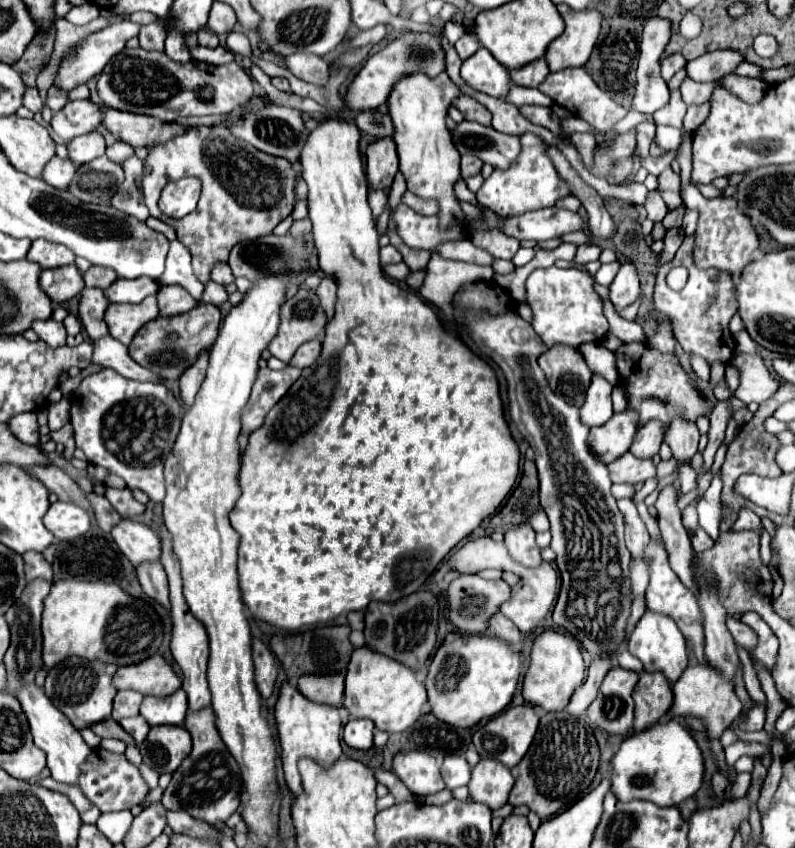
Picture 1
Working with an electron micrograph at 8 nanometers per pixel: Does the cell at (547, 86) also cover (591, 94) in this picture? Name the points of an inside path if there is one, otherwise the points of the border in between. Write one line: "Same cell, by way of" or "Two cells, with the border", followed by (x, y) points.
Same cell, by way of (569, 88)

